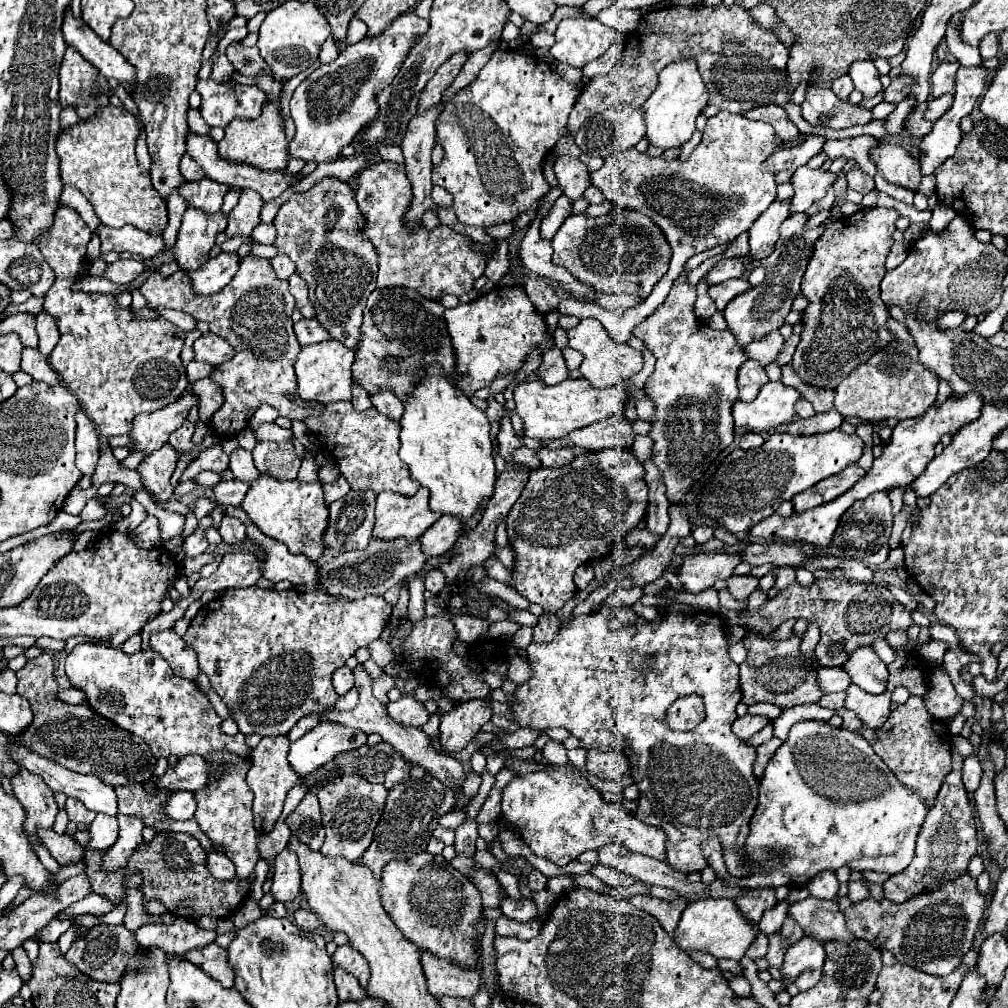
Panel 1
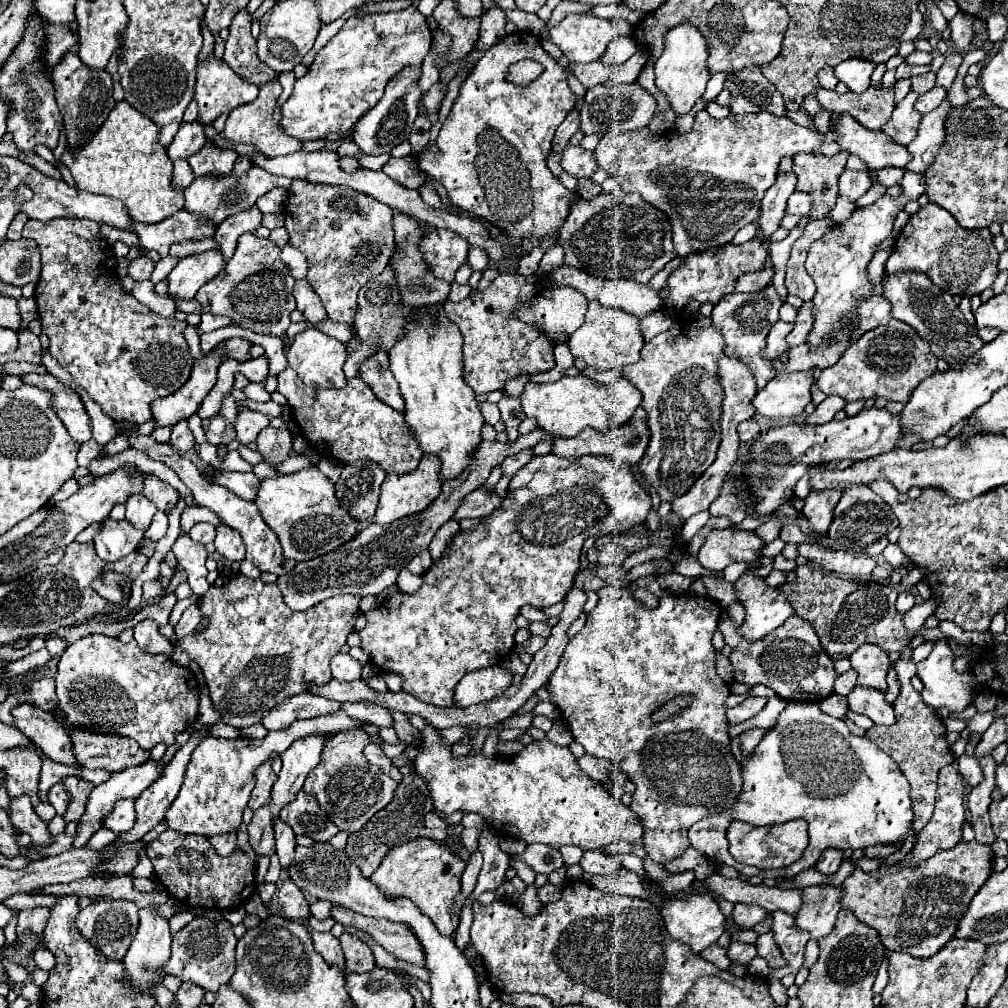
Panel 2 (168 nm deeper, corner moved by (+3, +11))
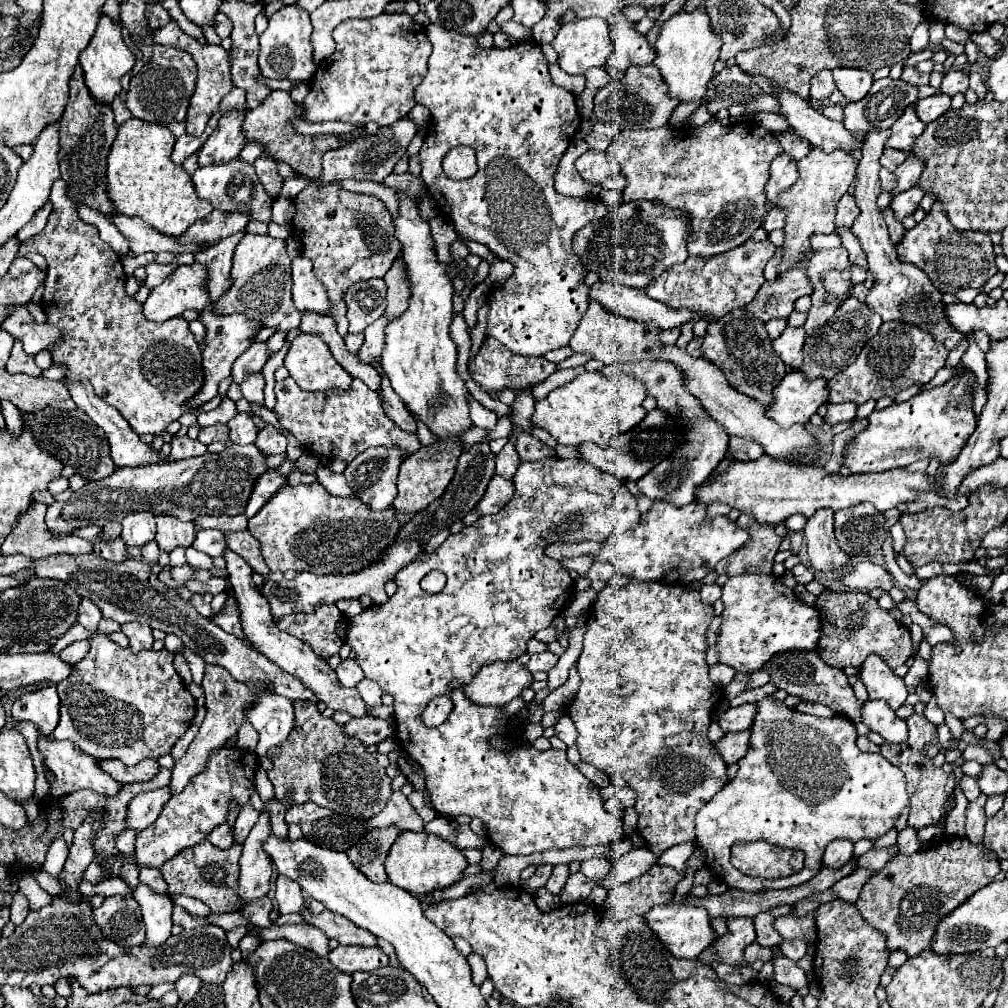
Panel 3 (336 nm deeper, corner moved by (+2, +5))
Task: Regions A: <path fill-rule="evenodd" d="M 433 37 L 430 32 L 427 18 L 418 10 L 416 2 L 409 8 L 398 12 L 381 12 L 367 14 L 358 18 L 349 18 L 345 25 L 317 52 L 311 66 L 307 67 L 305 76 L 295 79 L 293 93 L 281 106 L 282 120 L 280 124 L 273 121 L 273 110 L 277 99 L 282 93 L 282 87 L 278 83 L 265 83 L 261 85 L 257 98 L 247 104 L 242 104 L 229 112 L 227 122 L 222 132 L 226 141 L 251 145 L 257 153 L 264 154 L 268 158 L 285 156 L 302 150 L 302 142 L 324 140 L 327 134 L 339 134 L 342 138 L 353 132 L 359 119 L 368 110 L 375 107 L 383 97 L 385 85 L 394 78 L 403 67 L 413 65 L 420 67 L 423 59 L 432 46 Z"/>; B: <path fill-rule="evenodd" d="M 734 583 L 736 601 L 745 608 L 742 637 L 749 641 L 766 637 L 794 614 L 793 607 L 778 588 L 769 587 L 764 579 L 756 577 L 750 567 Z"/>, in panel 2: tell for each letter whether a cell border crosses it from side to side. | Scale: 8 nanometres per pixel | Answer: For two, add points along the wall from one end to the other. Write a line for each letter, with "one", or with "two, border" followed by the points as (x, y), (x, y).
A: two, border (280, 124), (281, 128), (288, 135), (296, 137), (301, 142)
B: one

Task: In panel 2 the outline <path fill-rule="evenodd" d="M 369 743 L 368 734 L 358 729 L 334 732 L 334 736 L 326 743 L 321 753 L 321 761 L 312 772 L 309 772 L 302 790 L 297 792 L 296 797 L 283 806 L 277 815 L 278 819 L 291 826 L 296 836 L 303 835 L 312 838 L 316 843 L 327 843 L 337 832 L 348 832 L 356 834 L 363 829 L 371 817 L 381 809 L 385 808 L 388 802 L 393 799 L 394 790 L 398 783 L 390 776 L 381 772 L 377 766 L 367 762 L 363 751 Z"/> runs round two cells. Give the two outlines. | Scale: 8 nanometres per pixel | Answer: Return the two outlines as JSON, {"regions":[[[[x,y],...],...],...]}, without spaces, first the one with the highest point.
{"regions":[[[[353,729],[334,732],[334,736],[322,750],[319,765],[309,772],[302,788],[317,799],[319,807],[329,815],[338,830],[351,835],[360,832],[374,814],[391,802],[398,786],[398,783],[381,772],[380,768],[367,762],[363,753],[367,744],[370,743],[365,731]]],[[[303,789],[297,792],[289,805],[281,808],[277,817],[291,826],[296,836],[308,836],[316,843],[327,843],[340,832],[335,823],[331,822],[329,815],[319,807],[317,799]]]]}

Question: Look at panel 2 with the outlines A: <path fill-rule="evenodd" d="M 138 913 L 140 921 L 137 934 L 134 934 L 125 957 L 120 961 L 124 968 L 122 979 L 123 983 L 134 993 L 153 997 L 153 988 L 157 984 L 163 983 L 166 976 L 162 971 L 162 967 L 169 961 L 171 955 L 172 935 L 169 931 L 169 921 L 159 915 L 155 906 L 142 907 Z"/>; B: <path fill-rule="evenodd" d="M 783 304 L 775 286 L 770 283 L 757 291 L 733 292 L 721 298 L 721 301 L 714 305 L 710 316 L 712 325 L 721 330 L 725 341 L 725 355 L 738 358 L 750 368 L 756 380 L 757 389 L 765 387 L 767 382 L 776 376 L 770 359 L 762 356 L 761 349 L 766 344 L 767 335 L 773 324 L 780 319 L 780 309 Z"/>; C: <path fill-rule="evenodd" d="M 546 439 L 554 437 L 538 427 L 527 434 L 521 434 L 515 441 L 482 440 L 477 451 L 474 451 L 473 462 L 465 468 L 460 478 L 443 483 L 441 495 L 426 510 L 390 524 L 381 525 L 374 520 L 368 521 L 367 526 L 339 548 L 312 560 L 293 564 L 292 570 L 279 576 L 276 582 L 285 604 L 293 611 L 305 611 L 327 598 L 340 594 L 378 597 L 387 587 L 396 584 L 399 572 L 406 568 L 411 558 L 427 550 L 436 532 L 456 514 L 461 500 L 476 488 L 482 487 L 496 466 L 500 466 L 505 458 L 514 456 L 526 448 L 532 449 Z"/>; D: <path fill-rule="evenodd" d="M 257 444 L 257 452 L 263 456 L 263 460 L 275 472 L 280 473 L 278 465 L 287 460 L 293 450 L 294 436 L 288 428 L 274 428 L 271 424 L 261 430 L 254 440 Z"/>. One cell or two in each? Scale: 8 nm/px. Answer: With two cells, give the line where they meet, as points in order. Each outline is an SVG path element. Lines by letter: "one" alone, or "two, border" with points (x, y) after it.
A: one
B: one
C: one
D: one

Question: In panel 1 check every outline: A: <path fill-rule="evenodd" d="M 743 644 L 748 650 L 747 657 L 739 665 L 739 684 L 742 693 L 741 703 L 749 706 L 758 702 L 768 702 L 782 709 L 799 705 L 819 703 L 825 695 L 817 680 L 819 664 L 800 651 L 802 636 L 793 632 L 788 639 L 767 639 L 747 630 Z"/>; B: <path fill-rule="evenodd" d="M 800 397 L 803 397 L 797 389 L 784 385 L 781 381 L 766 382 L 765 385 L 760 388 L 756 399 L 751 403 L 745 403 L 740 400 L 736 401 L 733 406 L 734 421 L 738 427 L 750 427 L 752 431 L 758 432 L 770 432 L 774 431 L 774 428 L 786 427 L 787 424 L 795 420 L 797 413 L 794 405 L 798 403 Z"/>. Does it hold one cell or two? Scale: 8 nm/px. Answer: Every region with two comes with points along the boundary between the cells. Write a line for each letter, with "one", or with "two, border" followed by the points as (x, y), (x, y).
A: one
B: one

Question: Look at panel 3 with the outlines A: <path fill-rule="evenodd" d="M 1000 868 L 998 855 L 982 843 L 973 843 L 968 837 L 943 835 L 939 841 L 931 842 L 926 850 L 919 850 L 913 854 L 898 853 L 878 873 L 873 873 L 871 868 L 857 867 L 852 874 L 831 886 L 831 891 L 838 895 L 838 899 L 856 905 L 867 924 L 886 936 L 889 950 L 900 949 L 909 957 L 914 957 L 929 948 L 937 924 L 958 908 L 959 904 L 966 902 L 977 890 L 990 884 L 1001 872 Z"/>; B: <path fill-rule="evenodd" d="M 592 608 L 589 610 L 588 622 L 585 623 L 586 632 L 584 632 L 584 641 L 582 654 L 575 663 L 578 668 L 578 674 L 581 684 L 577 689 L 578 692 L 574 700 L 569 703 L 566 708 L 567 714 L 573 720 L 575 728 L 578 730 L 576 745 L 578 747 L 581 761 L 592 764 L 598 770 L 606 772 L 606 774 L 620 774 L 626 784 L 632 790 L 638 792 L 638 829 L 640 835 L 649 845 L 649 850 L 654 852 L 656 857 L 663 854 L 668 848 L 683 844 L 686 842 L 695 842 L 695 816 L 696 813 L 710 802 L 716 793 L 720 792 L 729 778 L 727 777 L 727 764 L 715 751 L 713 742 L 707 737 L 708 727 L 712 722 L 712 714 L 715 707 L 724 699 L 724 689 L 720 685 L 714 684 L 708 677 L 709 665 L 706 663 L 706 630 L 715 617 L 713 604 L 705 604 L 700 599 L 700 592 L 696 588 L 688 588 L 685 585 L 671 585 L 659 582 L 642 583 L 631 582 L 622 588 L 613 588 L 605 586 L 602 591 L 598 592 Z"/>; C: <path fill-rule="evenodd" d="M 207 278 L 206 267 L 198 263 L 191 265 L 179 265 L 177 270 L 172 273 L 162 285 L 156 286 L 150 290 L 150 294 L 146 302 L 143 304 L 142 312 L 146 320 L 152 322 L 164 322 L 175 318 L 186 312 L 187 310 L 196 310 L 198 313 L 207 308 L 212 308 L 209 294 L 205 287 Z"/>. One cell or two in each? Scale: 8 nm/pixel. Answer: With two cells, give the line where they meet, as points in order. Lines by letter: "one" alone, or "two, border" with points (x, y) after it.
A: two, border (873, 873), (859, 891), (859, 896), (855, 903)
B: one
C: one

